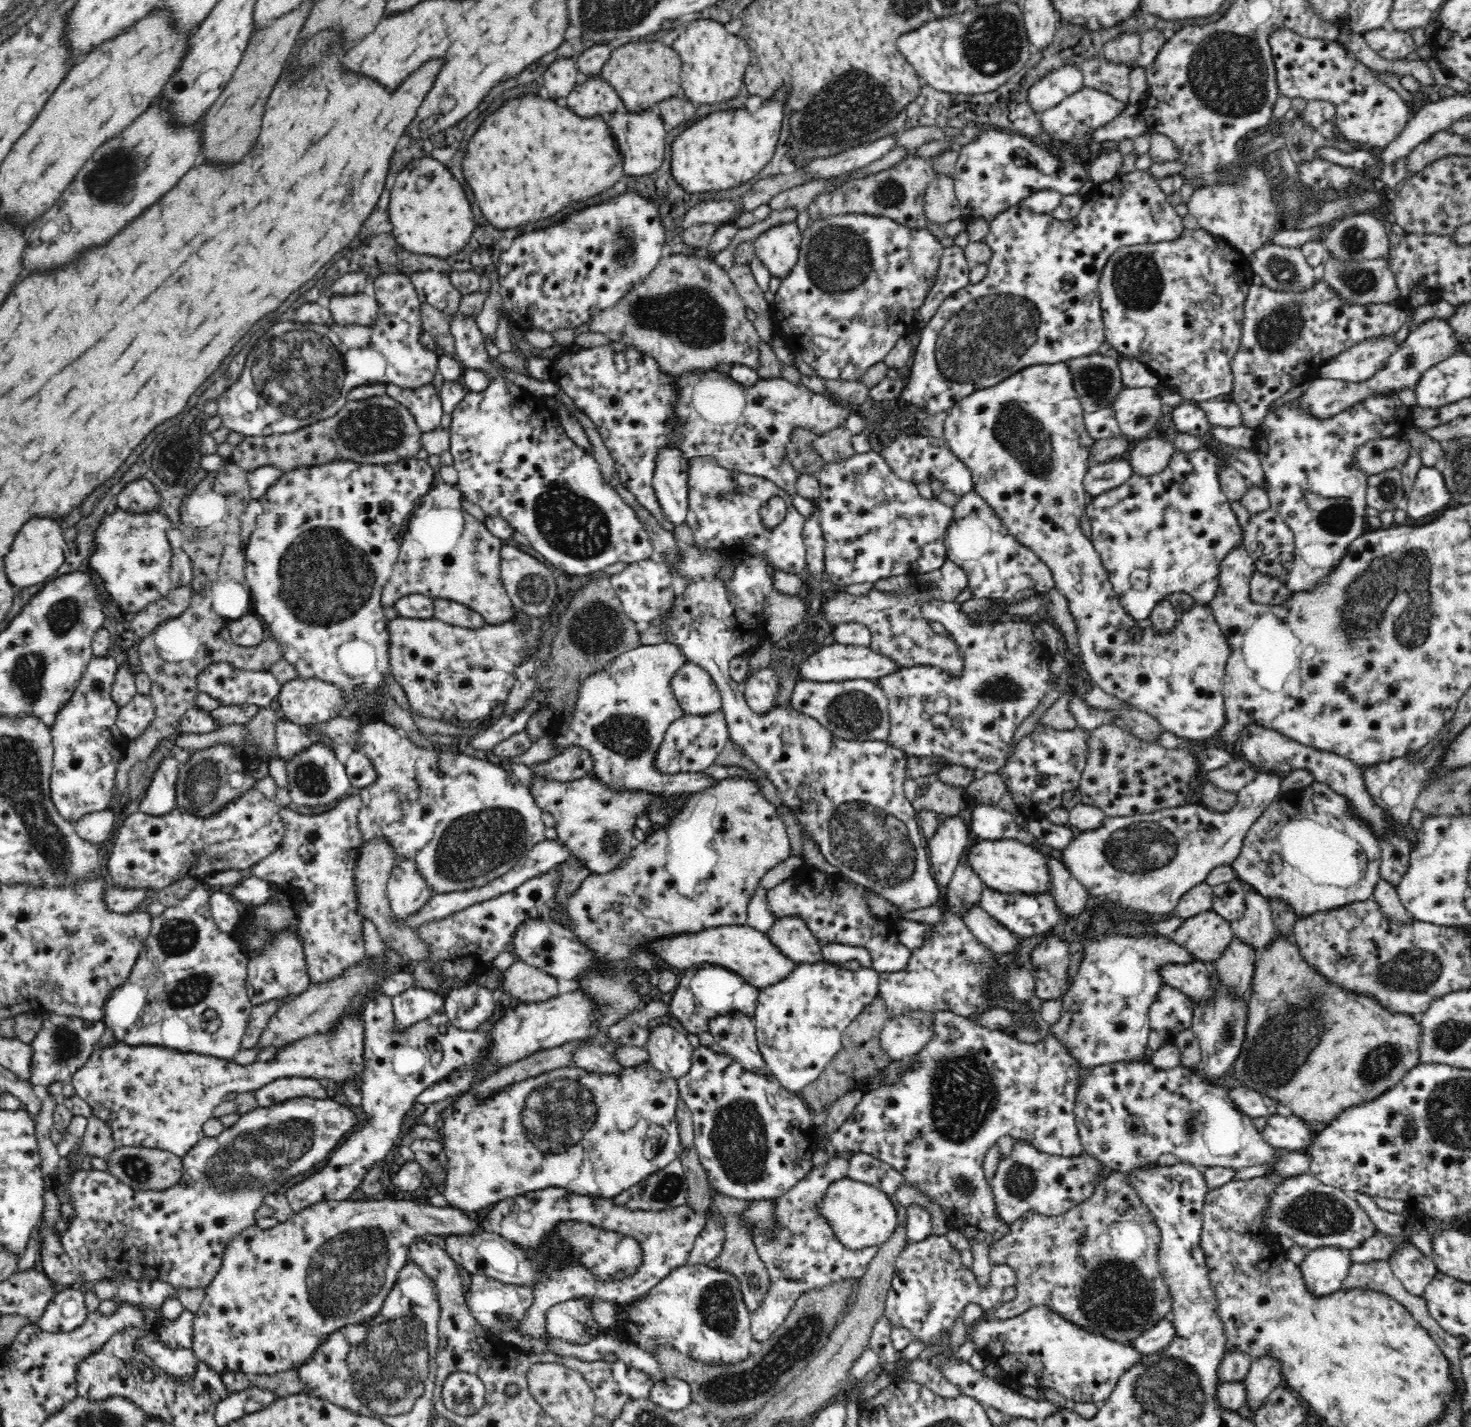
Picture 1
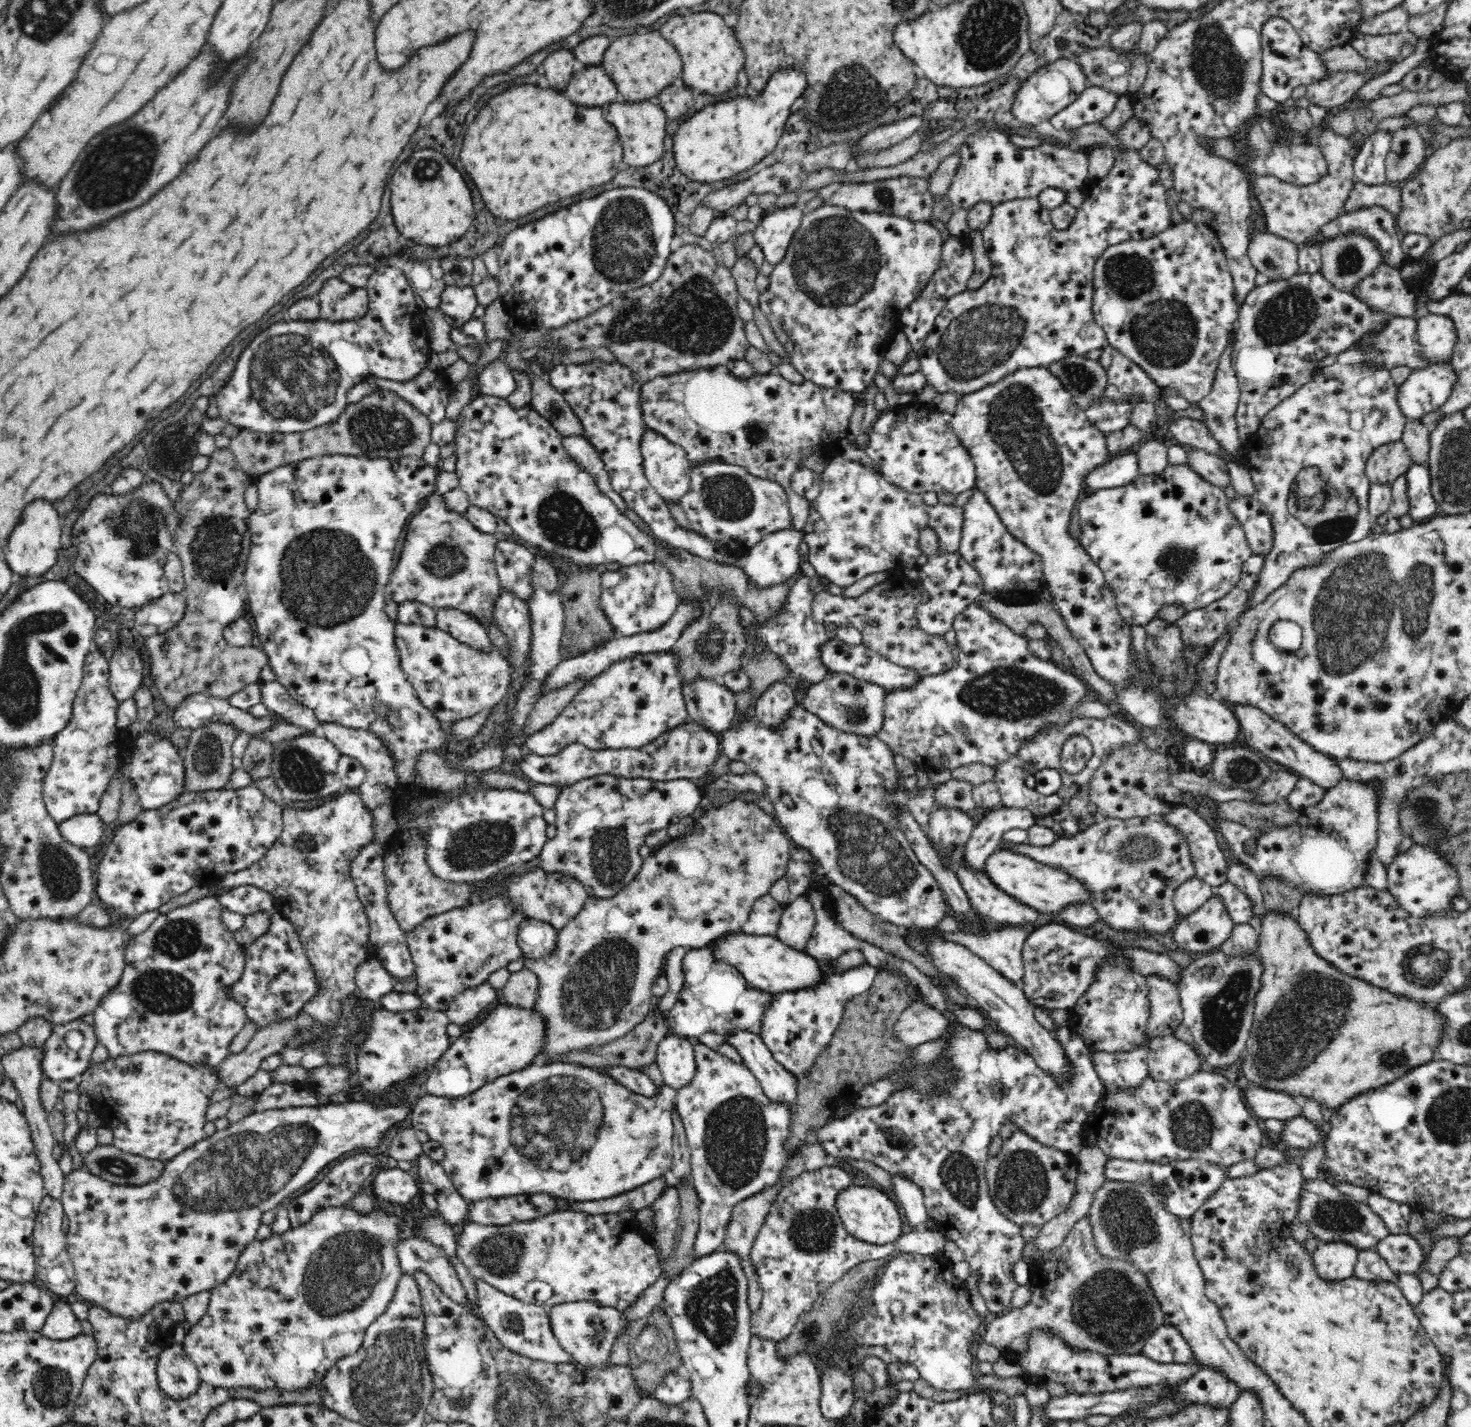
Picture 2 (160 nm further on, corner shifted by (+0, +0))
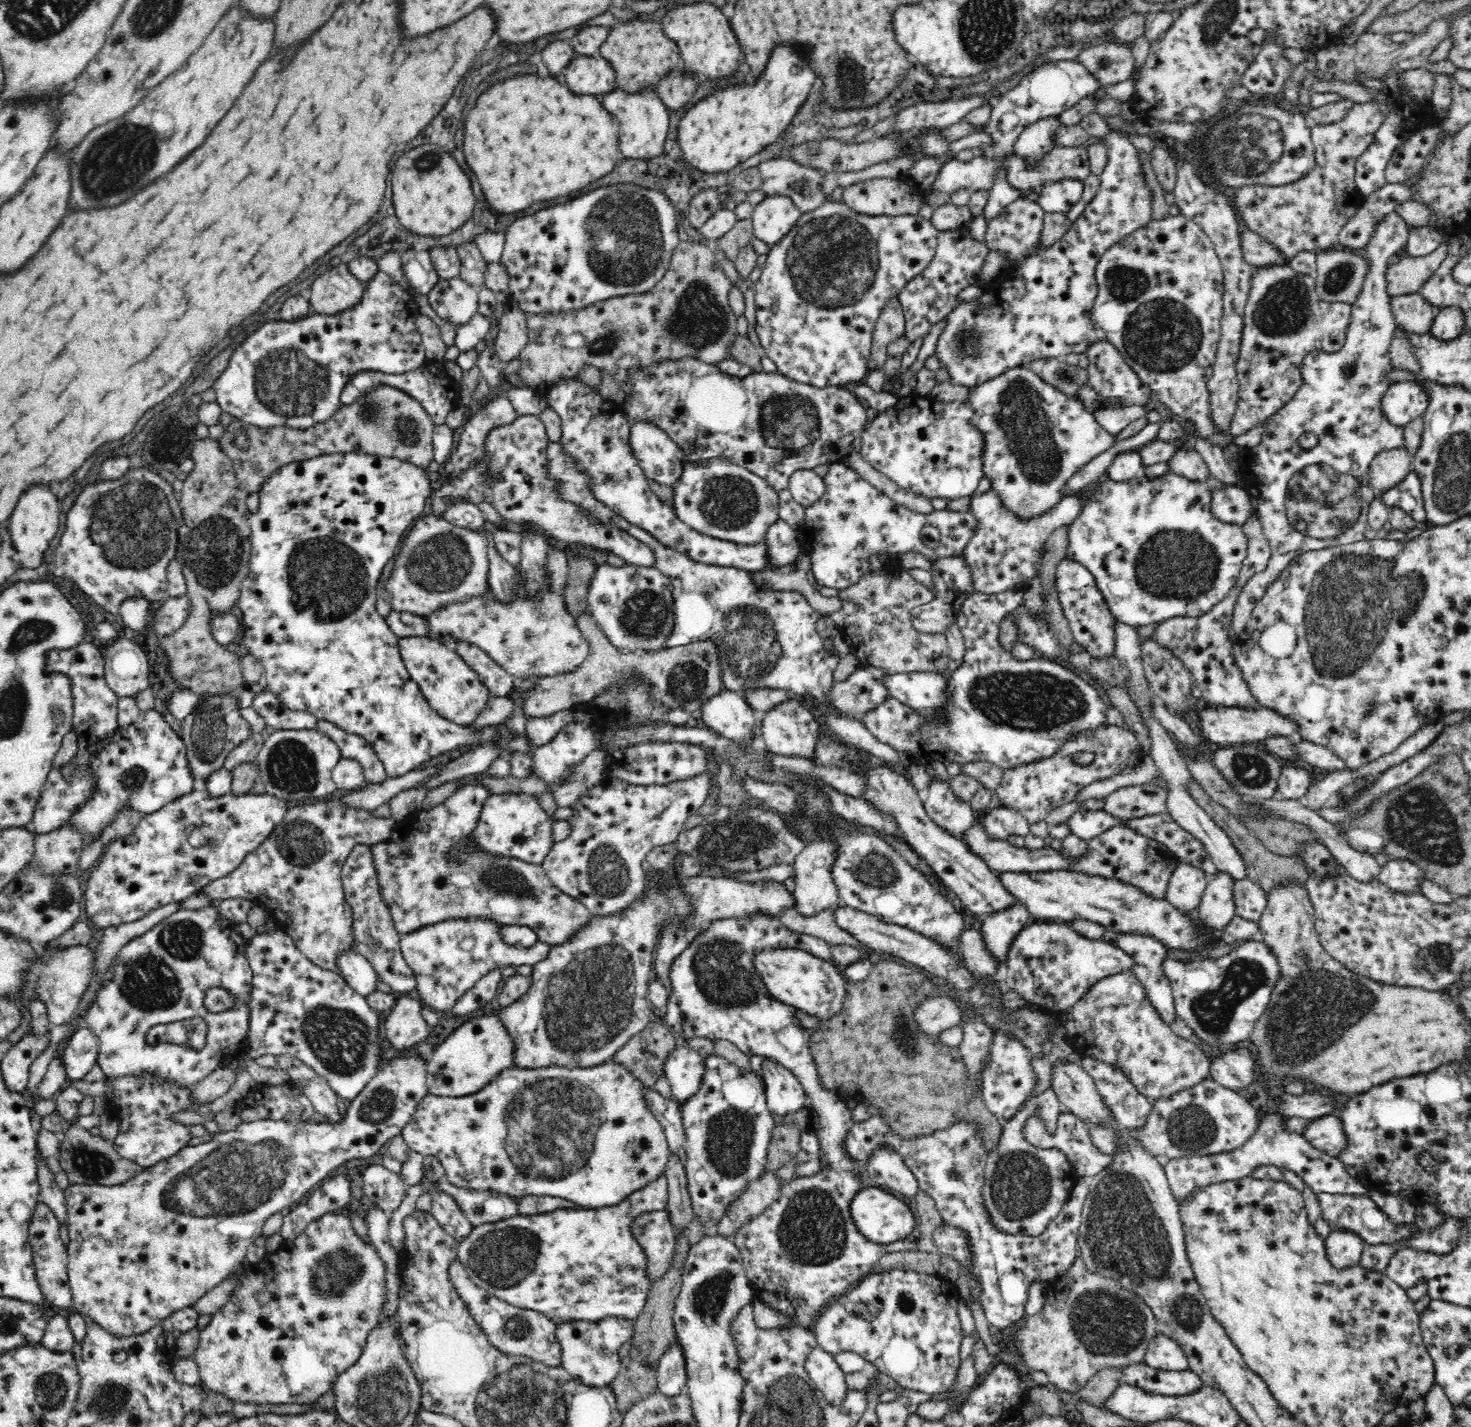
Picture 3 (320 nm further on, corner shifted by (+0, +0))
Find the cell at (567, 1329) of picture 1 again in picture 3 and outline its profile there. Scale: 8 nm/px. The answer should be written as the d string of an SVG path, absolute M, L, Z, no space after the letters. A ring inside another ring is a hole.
M608 1317L595 1323L570 1321L557 1323L556 1338L561 1344L561 1366L568 1374L589 1387L608 1387L618 1376L621 1360L618 1350L634 1334L633 1322L629 1319Z

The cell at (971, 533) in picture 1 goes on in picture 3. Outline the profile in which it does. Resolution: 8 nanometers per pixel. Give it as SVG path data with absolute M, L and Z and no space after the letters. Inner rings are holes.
M994 489L974 494L971 497L971 511L978 519L976 534L963 550L967 566L971 569L973 584L977 593L997 594L1012 588L1027 590L1028 582L1037 574L1041 562L1040 548L1048 535L1056 529L1069 526L1077 519L1080 503L1075 496L1063 496L1050 510L1022 518L1011 508L1006 508L1000 495Z

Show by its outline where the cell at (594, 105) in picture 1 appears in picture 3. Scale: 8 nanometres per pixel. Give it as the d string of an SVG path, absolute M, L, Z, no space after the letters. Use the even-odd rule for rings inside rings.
M576 54L561 72L576 94L606 94L616 86L614 70L604 58Z

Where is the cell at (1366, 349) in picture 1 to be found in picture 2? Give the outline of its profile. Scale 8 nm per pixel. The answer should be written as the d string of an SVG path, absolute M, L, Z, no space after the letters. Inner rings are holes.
M1392 316L1388 320L1387 327L1377 334L1377 337L1373 340L1373 346L1379 350L1380 356L1374 360L1376 365L1380 365L1382 368L1390 370L1392 367L1406 365L1411 369L1423 369L1430 365L1439 364L1446 365L1451 364L1451 361L1445 361L1444 363L1430 363L1422 357L1422 353L1419 352L1421 349L1420 343L1418 342L1417 336L1417 323L1412 318L1394 317Z

